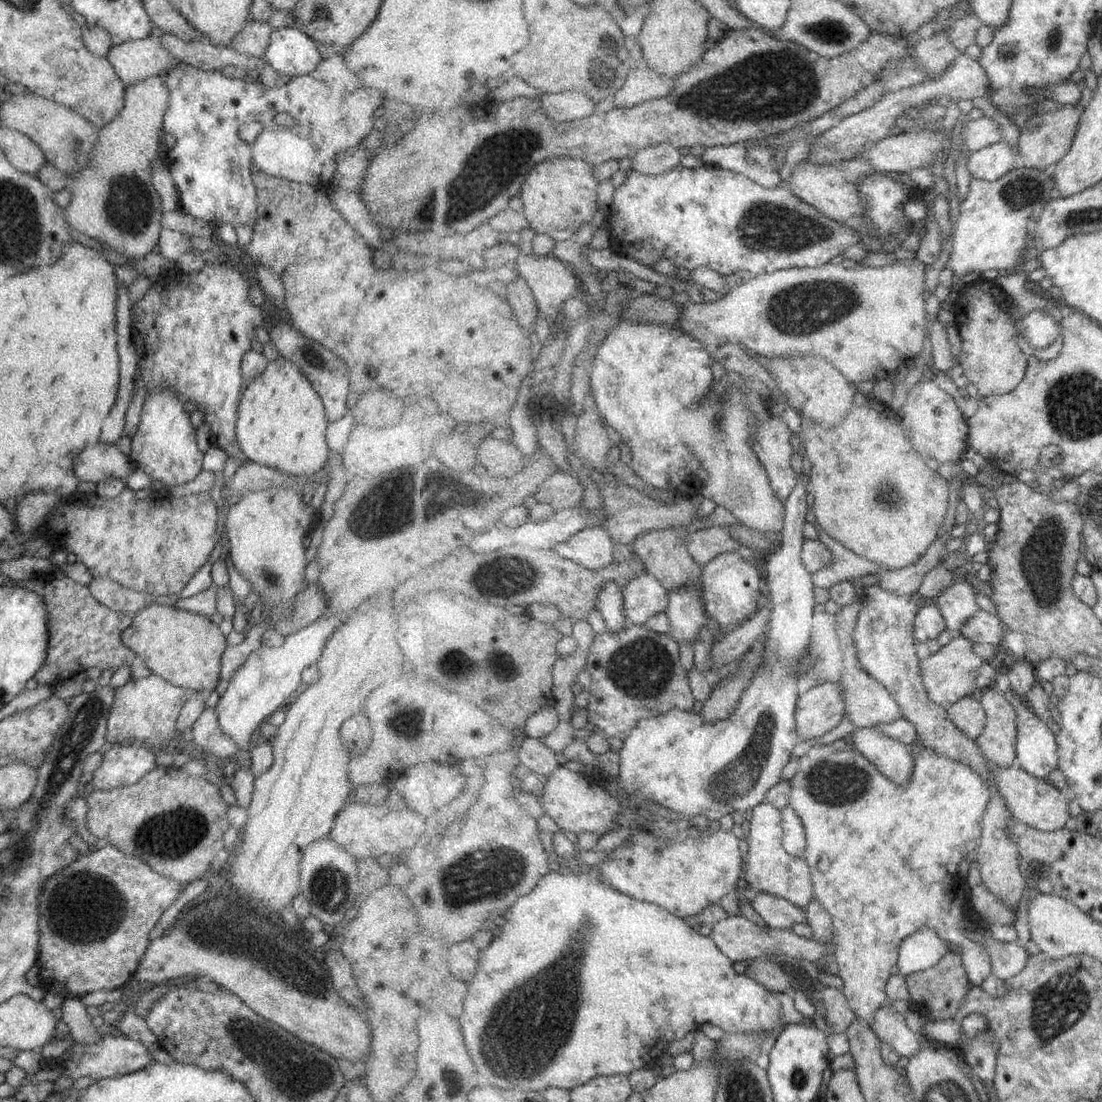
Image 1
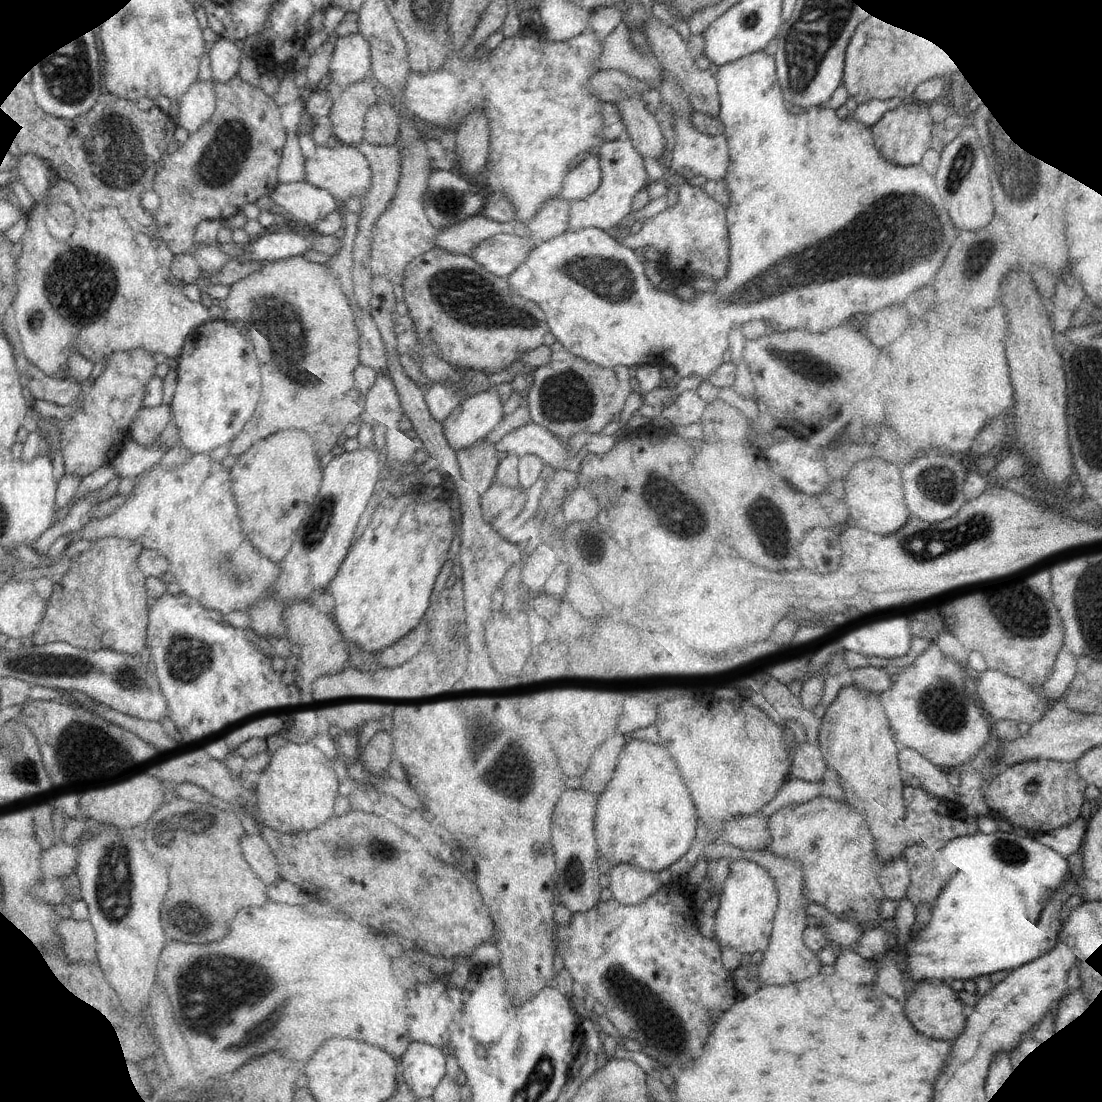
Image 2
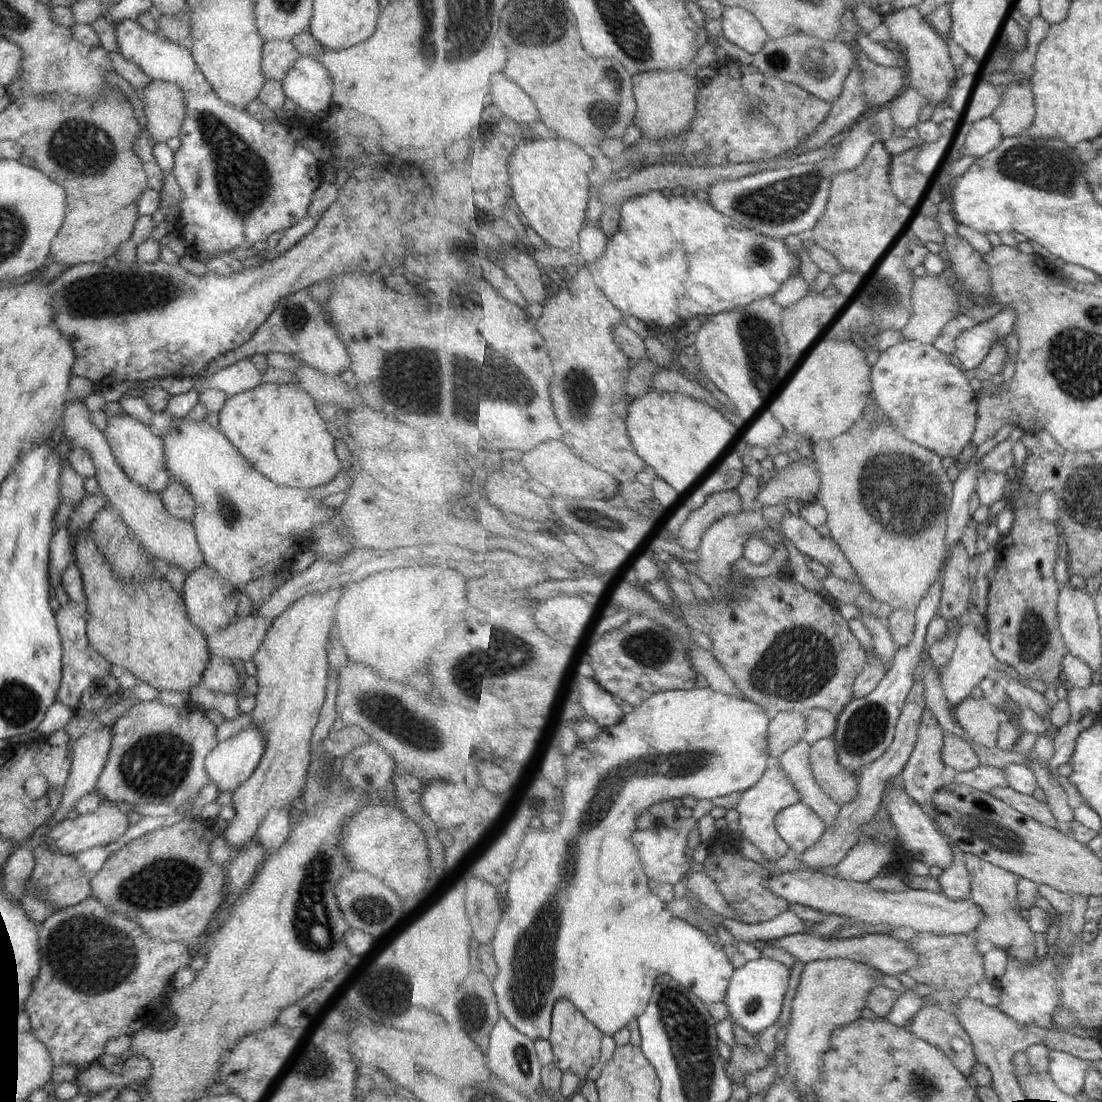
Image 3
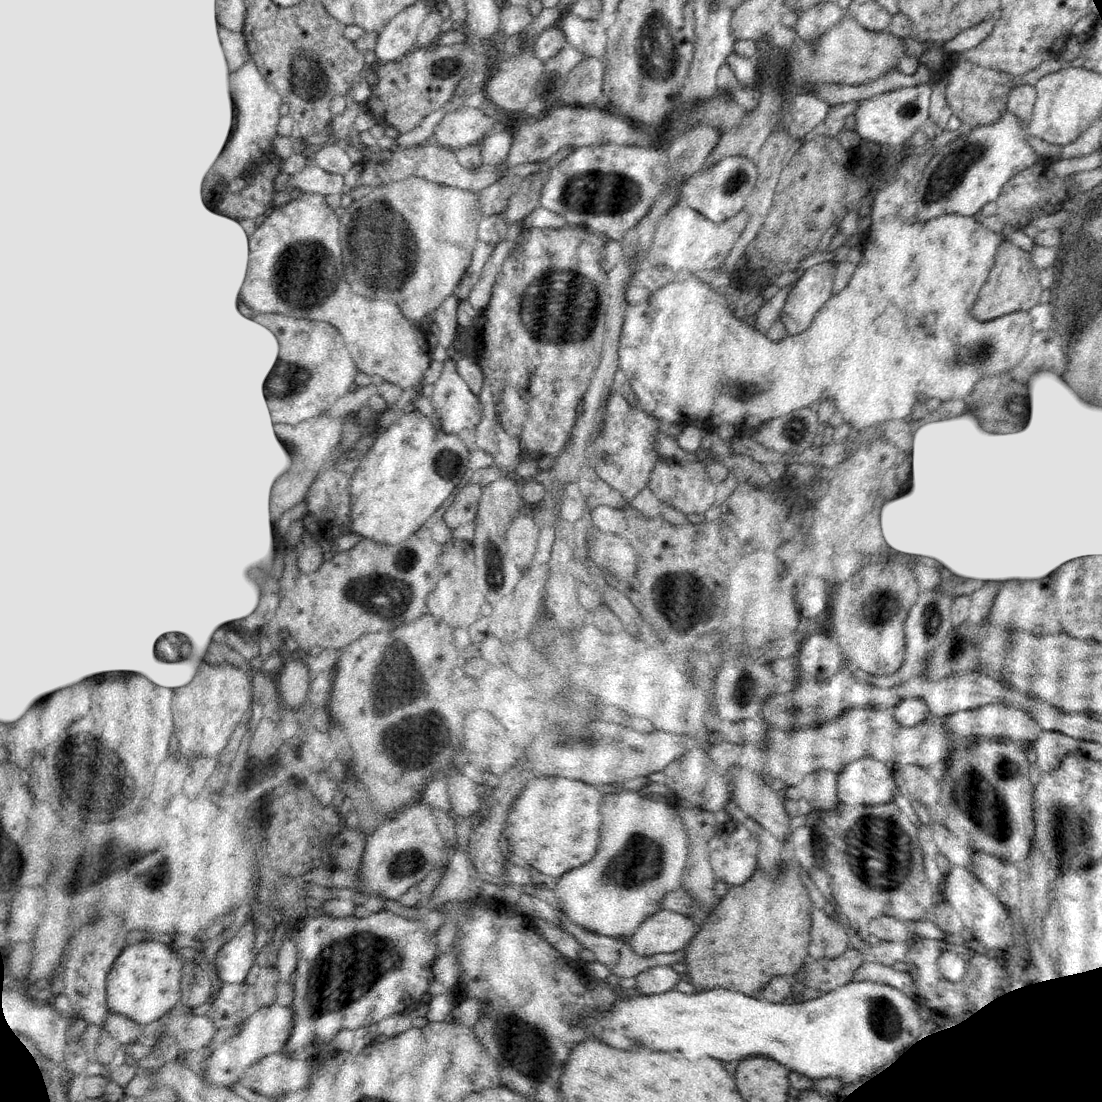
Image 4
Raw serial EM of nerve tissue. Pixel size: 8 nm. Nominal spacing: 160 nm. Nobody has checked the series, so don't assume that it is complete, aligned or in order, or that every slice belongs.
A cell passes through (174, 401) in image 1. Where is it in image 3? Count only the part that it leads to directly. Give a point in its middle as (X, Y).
(139, 455)

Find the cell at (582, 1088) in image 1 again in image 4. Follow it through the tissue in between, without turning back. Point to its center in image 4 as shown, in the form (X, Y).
(1011, 283)

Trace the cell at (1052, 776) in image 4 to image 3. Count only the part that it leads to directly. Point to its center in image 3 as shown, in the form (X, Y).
(99, 979)

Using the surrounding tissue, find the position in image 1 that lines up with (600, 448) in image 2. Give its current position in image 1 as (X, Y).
(570, 655)

